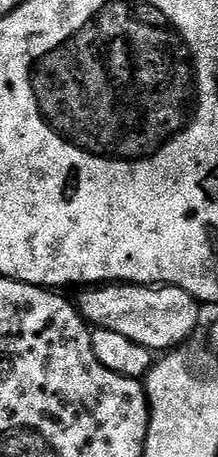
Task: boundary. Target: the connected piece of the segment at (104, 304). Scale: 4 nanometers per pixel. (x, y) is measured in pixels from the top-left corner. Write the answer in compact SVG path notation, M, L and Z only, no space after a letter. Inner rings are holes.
M101 284L81 289L79 294L78 309L89 327L118 332L153 352L168 352L184 344L200 322L201 303L177 286Z

